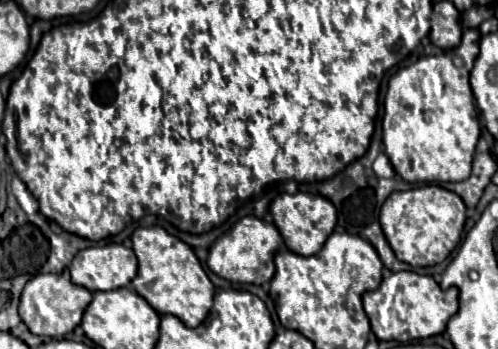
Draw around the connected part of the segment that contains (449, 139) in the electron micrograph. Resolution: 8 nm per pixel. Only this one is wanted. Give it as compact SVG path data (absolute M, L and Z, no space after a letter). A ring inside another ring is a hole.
M479 28L467 29L458 48L438 56L424 56L390 78L382 120L384 154L406 182L462 182L470 176L480 124L468 74L481 37ZM456 56L462 58L462 66L454 66Z

